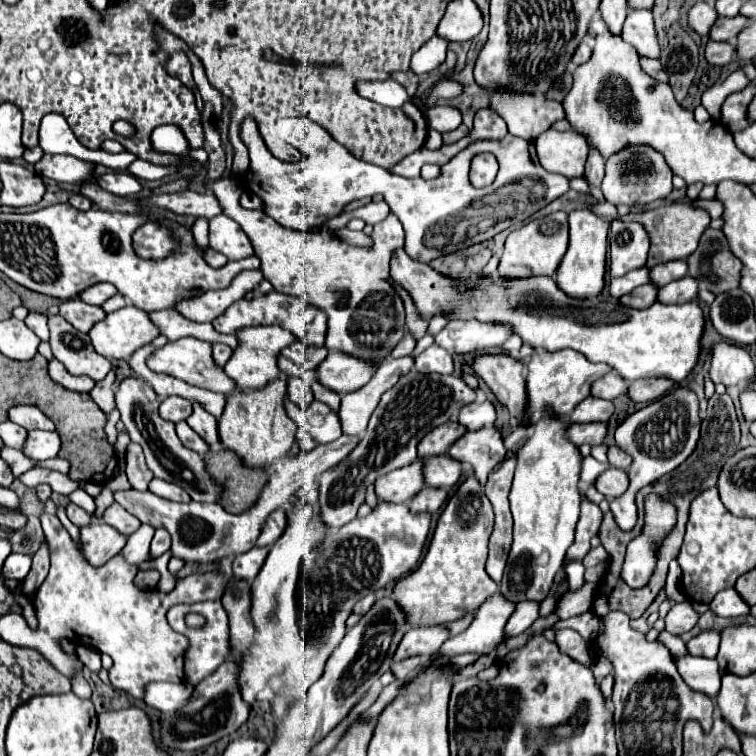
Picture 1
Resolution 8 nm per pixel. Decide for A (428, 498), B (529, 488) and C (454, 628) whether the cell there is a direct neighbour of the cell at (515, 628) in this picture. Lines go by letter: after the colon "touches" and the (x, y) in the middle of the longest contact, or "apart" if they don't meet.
A: apart
B: touches (528, 600)
C: apart

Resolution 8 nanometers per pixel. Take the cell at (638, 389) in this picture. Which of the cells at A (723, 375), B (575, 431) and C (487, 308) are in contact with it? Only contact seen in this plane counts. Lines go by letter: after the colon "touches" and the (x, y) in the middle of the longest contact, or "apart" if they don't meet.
A: apart
B: apart
C: touches (654, 377)

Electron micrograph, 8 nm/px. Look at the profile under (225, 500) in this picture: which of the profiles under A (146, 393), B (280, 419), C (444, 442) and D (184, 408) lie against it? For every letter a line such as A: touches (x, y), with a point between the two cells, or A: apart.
A: touches (211, 478)
B: touches (240, 459)
C: apart
D: apart

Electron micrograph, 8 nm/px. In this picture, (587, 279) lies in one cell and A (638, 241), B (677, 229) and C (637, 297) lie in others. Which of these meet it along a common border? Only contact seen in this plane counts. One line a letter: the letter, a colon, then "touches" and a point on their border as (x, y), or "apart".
A: touches (607, 235)
B: touches (597, 215)
C: apart

